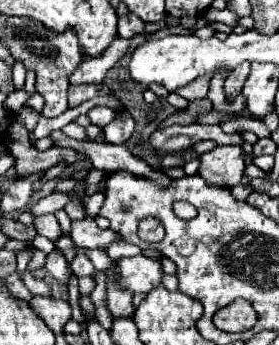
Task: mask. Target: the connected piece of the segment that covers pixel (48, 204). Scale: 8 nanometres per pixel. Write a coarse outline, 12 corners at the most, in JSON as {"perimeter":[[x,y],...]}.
{"perimeter":[[52,193],[30,207],[34,217],[64,209],[72,193]]}

